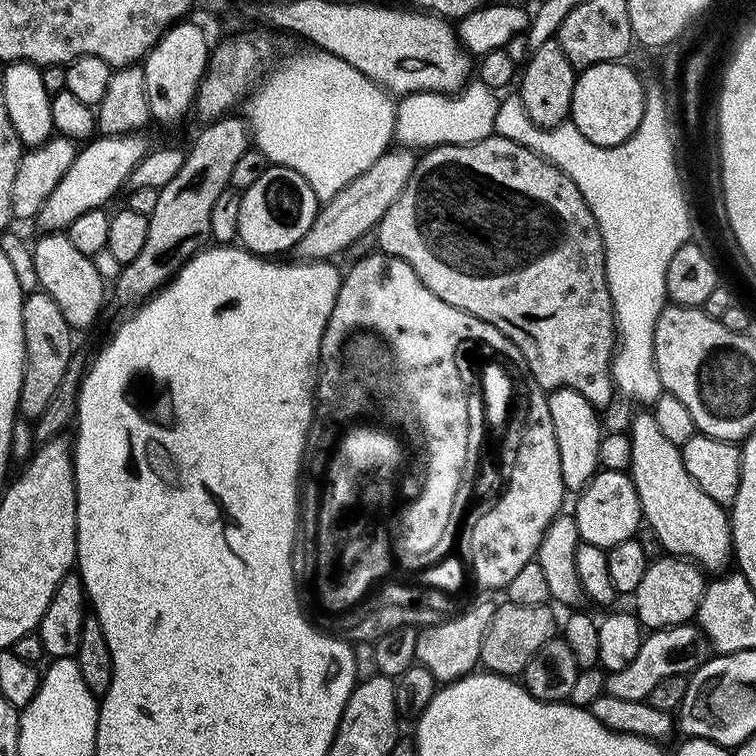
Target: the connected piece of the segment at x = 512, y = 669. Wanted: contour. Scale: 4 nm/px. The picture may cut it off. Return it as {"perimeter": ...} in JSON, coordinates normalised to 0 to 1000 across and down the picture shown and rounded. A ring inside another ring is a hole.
{"perimeter":[[[671,796],[657,798],[653,817],[648,817],[648,828],[638,844],[635,878],[657,894],[687,896],[696,876],[701,876],[701,870],[706,870],[706,865],[712,865],[712,860],[717,860],[717,854],[722,854],[722,849],[737,840],[738,815],[735,820],[728,806],[725,799],[685,802]]]}

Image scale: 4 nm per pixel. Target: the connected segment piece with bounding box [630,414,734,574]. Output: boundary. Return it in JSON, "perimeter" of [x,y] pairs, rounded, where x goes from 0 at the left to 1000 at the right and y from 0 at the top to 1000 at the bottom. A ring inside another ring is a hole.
{"perimeter":[[[845,550],[833,561],[833,628],[844,651],[847,675],[856,697],[868,708],[880,731],[914,741],[933,758],[956,758],[971,741],[968,694],[959,668],[939,659],[913,630],[901,594],[876,574],[865,550]]]}

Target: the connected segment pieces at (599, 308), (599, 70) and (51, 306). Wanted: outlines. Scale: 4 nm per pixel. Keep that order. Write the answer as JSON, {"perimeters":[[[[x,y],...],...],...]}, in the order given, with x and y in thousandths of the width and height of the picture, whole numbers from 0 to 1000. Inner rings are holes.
{"perimeters":[[[[648,179],[626,190],[578,190],[567,196],[550,213],[550,222],[536,250],[528,257],[495,303],[495,312],[501,332],[513,339],[532,341],[545,353],[548,362],[569,385],[579,389],[585,399],[595,399],[606,410],[616,415],[627,415],[627,421],[638,421],[638,426],[648,426],[690,468],[698,485],[698,495],[721,516],[731,513],[758,513],[765,516],[791,542],[803,541],[810,529],[812,509],[810,505],[810,474],[817,454],[815,443],[815,419],[810,415],[810,390],[804,382],[804,369],[799,356],[799,321],[791,294],[775,267],[775,262],[759,246],[759,241],[746,229],[745,222],[733,220],[728,213],[713,206],[704,196],[690,193],[668,180]]],[[[825,82],[787,85],[763,99],[754,164],[788,196],[806,196],[828,188],[849,161],[854,116],[847,112],[845,103],[828,86]]],[[[57,384],[38,385],[32,393],[29,405],[29,442],[32,443],[32,493],[29,495],[29,516],[26,517],[25,549],[32,553],[49,553],[71,526],[87,487],[98,470],[95,444],[98,437],[87,426],[82,410],[77,410],[77,399],[66,394]]]]}

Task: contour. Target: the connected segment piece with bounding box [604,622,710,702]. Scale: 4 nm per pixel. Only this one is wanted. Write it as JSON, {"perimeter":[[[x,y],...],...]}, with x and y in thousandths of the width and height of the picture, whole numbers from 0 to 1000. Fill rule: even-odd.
{"perimeter":[[[919,824],[898,825],[890,831],[870,831],[858,835],[848,845],[844,866],[816,889],[803,890],[799,896],[800,917],[812,923],[832,929],[856,926],[860,913],[876,902],[876,897],[910,894],[939,872],[939,853],[931,836]]]}

